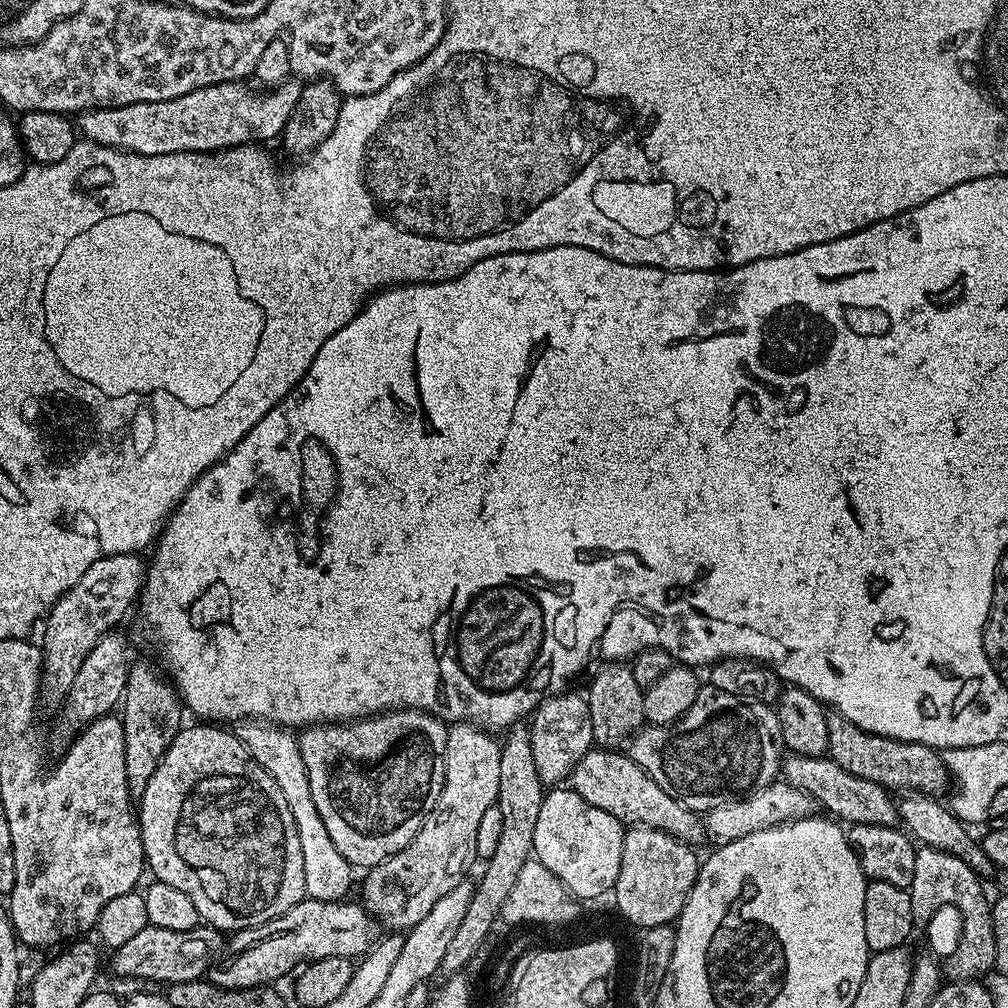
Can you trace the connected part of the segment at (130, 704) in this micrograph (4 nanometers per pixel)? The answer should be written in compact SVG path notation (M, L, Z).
M148 660L133 661L129 665L127 686L120 706L127 785L133 797L138 798L144 792L162 754L179 732L182 724L180 712L182 701L179 693L165 673L163 676L159 668Z

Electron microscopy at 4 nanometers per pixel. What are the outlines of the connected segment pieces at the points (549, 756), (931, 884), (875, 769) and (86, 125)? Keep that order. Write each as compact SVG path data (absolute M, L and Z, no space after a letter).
M565 690L549 700L543 700L530 717L530 750L534 754L534 767L538 770L538 778L546 786L556 786L567 781L574 766L594 747L590 706L581 693L579 696L572 691Z
M923 846L917 847L916 857L914 858L914 882L909 886L910 906L912 907L912 918L916 922L927 921L940 906L954 906L962 916L962 934L961 941L958 942L958 948L954 950L943 961L942 968L945 973L948 972L953 981L957 980L974 980L984 978L984 975L990 973L996 966L996 951L994 950L994 922L992 921L992 905L990 896L984 893L984 888L979 884L978 873L962 858L954 854L946 854L942 850L934 850Z
M839 714L829 715L826 730L830 732L827 751L830 759L838 762L842 770L850 770L850 774L858 778L866 778L866 782L874 782L896 794L920 792L923 796L936 796L944 787L949 787L948 771L941 753L935 748L867 732Z
M231 80L214 86L205 86L198 90L190 90L190 94L182 94L182 98L170 98L162 102L134 102L130 106L114 106L113 108L90 108L87 112L81 112L78 116L78 132L83 139L90 140L94 144L110 146L111 148L120 148L124 152L133 152L143 156L153 156L154 154L174 154L175 152L222 152L225 148L236 148L240 144L265 143L264 140L276 139L283 133L286 122L289 121L290 114L293 113L294 105L298 102L298 96L301 94L301 85L294 80L287 80L283 84L273 87L269 90L260 90L254 92L247 88L247 83Z

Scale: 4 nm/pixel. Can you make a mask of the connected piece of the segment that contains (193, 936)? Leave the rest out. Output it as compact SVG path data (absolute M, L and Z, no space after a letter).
M148 923L136 937L126 942L126 946L111 953L112 968L118 975L129 976L132 980L153 980L156 986L190 982L207 973L225 943L225 933L219 928L201 926L190 930L162 930L162 926Z

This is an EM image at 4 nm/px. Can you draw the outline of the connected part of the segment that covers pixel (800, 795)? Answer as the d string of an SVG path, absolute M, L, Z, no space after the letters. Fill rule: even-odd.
M777 782L775 784L761 783L755 790L735 800L728 800L716 808L708 809L702 823L709 837L713 836L716 842L727 842L729 840L737 840L738 838L746 838L746 834L754 834L758 830L766 830L779 824L789 824L792 820L804 820L808 816L813 815L817 811L817 808L816 801L811 800L806 793L794 786L783 782Z

